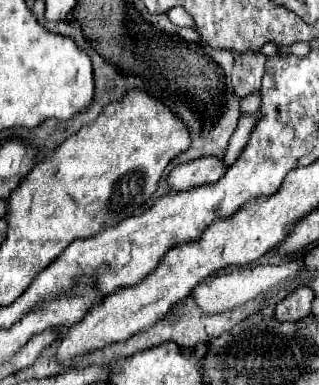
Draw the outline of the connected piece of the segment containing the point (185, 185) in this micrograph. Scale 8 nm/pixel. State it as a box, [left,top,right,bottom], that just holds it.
[168,157,226,193]

